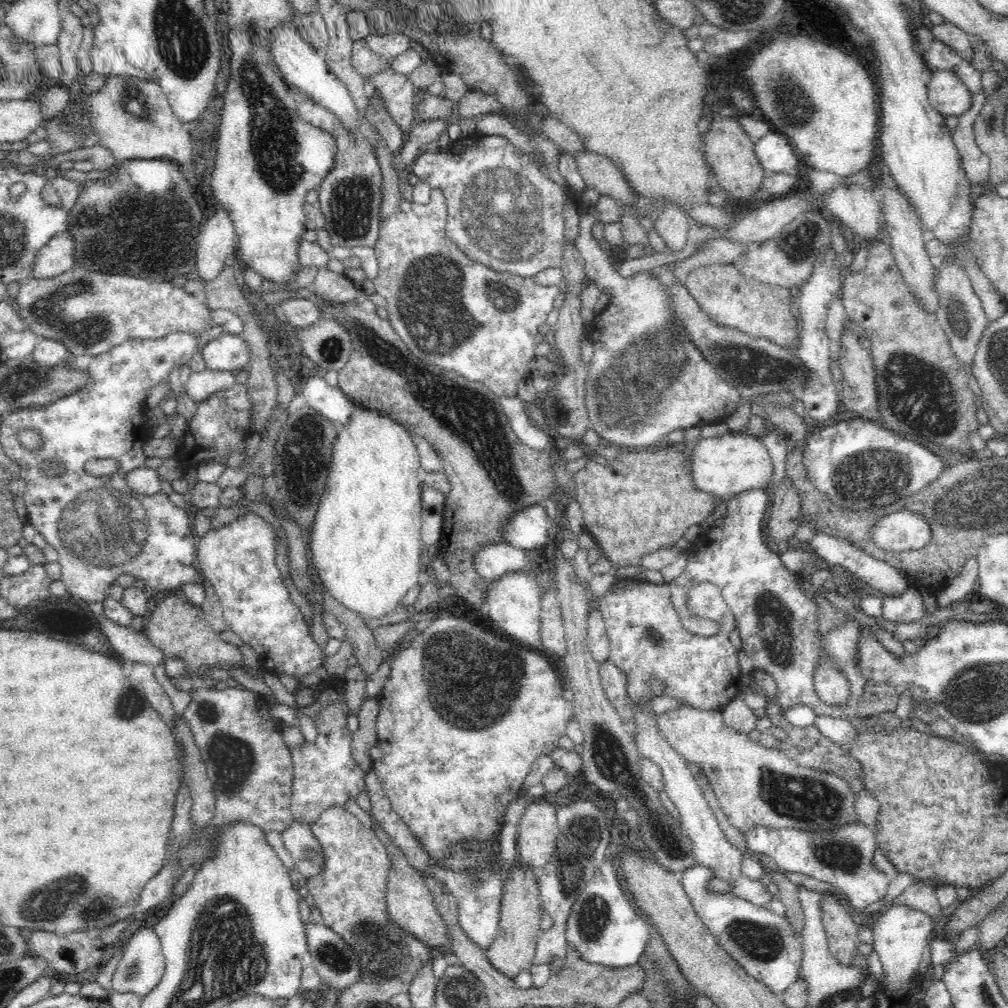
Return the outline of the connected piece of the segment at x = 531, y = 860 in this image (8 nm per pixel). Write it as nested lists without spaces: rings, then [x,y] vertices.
[[[530,800],[517,828],[518,863],[538,869],[544,867],[556,852],[560,827],[555,806]]]

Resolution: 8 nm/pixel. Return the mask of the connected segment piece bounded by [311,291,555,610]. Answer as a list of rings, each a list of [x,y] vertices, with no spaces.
[[[312,291],[312,299],[321,307],[321,316],[324,319],[336,318],[339,319],[339,323],[342,326],[348,327],[350,331],[349,338],[351,338],[351,349],[349,350],[348,364],[344,366],[340,371],[338,371],[338,385],[337,388],[348,398],[356,407],[368,409],[368,410],[378,410],[380,413],[388,413],[390,417],[396,418],[400,424],[406,424],[413,435],[420,436],[424,438],[432,447],[434,451],[438,453],[438,457],[443,460],[443,473],[446,474],[448,480],[450,481],[450,492],[445,496],[445,510],[444,510],[444,526],[441,536],[440,544],[440,557],[446,562],[449,567],[451,577],[448,580],[448,584],[455,588],[455,592],[458,596],[466,598],[469,604],[475,607],[477,610],[483,610],[483,596],[485,595],[485,590],[489,587],[492,580],[484,580],[475,571],[473,565],[474,555],[477,554],[481,548],[488,543],[501,542],[503,538],[503,532],[501,528],[504,524],[508,524],[508,518],[520,510],[524,510],[531,505],[536,505],[537,503],[543,503],[544,500],[550,498],[555,490],[554,486],[554,475],[552,474],[552,466],[550,463],[550,455],[547,451],[535,451],[532,448],[524,445],[513,432],[511,428],[510,420],[504,413],[503,407],[501,406],[500,400],[493,394],[490,389],[488,389],[484,384],[480,382],[470,381],[454,372],[444,371],[444,369],[436,367],[432,364],[425,364],[420,359],[417,359],[407,347],[407,343],[396,334],[393,329],[389,319],[385,320],[379,317],[376,312],[373,312],[370,307],[359,305],[355,302],[347,302],[342,304],[336,303],[325,303],[320,302],[315,298],[315,294]]]

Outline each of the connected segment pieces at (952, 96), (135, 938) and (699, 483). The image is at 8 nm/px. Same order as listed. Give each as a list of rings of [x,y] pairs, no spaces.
[[[935,70],[927,84],[929,103],[941,115],[960,116],[970,107],[973,95],[956,73]]]
[[[140,928],[135,932],[124,948],[124,954],[120,958],[120,962],[116,964],[114,974],[112,976],[113,992],[126,994],[132,993],[144,999],[162,980],[165,971],[165,956],[161,949],[161,942],[155,928]]]
[[[740,432],[716,438],[700,438],[691,449],[691,477],[698,490],[725,500],[749,490],[768,490],[772,487],[772,459],[760,439]]]

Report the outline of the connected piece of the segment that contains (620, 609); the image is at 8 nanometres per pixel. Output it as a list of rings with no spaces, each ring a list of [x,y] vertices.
[[[618,578],[610,592],[595,600],[595,604],[606,623],[608,661],[626,675],[630,698],[645,698],[648,680],[661,680],[666,696],[682,700],[684,706],[720,711],[741,690],[742,672],[728,630],[720,629],[716,636],[708,637],[688,632],[672,604],[666,582],[655,584],[637,578]]]

